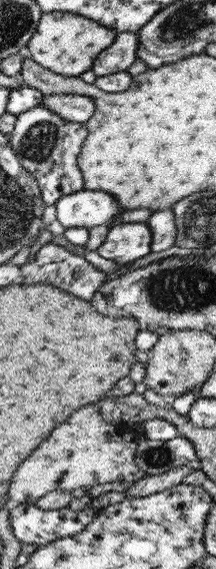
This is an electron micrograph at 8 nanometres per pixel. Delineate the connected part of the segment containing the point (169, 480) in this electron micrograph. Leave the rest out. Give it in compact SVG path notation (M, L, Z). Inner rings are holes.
M179 466L169 472L158 475L148 475L139 479L135 485L132 485L125 491L127 498L145 497L150 494L171 488L182 482L183 478L193 472L191 466Z

